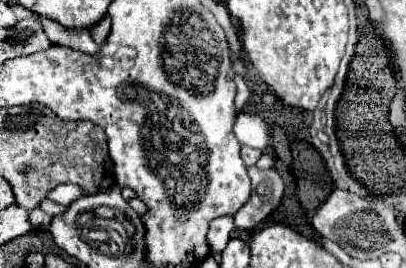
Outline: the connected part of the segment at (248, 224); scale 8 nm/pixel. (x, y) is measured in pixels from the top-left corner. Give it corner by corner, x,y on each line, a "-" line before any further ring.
252,166
248,168
248,176
252,180
252,196
234,216
238,238
252,234
254,226
278,208
284,194
284,180
276,170
260,170

